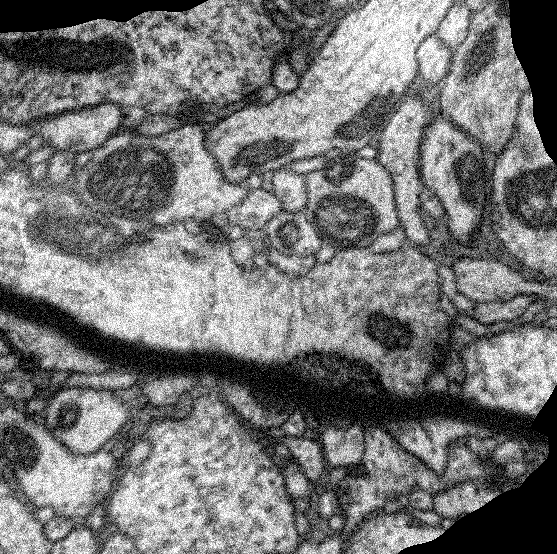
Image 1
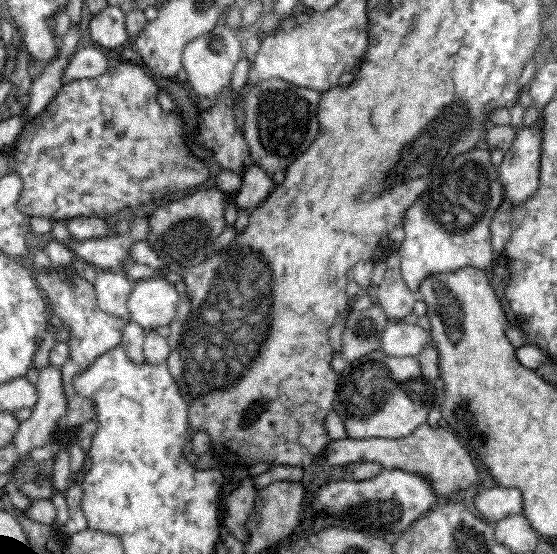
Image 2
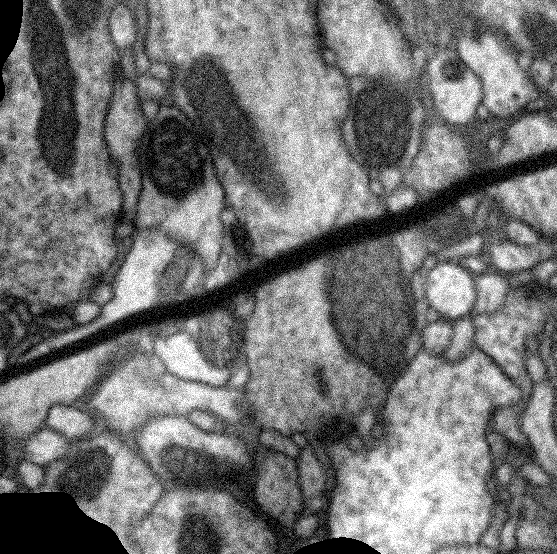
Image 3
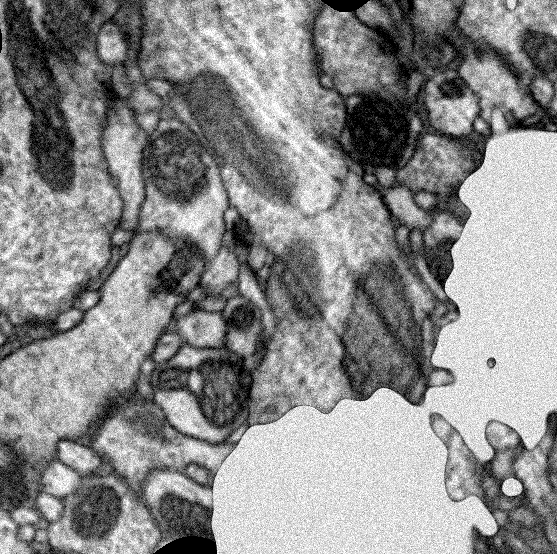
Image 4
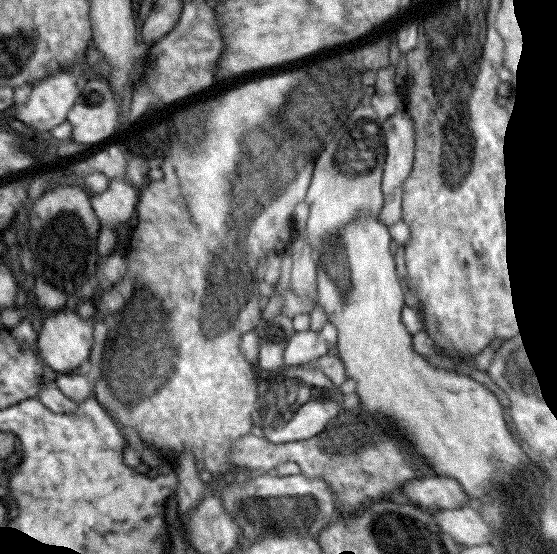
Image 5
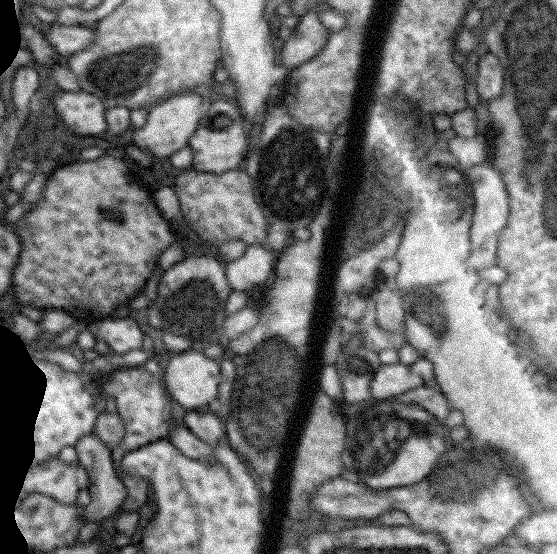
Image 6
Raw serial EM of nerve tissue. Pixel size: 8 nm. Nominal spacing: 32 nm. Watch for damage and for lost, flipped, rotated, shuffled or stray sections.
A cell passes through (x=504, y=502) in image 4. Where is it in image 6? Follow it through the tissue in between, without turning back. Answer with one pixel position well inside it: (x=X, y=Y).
(x=126, y=524)

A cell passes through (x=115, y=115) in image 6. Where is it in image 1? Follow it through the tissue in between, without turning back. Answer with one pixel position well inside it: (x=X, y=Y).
(x=58, y=528)

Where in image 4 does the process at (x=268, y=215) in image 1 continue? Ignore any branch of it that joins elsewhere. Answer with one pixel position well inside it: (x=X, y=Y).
(x=221, y=272)

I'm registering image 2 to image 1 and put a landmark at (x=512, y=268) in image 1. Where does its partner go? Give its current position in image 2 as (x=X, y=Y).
(x=285, y=535)

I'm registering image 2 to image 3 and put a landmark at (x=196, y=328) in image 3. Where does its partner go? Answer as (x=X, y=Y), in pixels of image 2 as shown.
(x=387, y=390)

